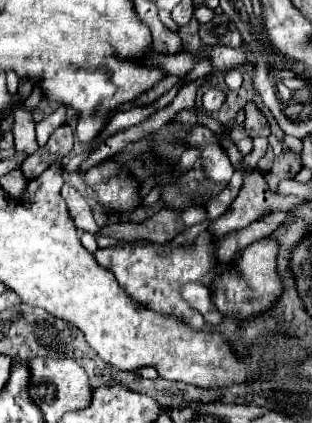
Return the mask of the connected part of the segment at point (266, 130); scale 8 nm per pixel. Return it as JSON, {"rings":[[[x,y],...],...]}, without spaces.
{"rings":[[[246,105],[246,133],[250,137],[268,137],[270,135],[270,127],[266,117],[260,115],[260,111],[254,105]]]}

